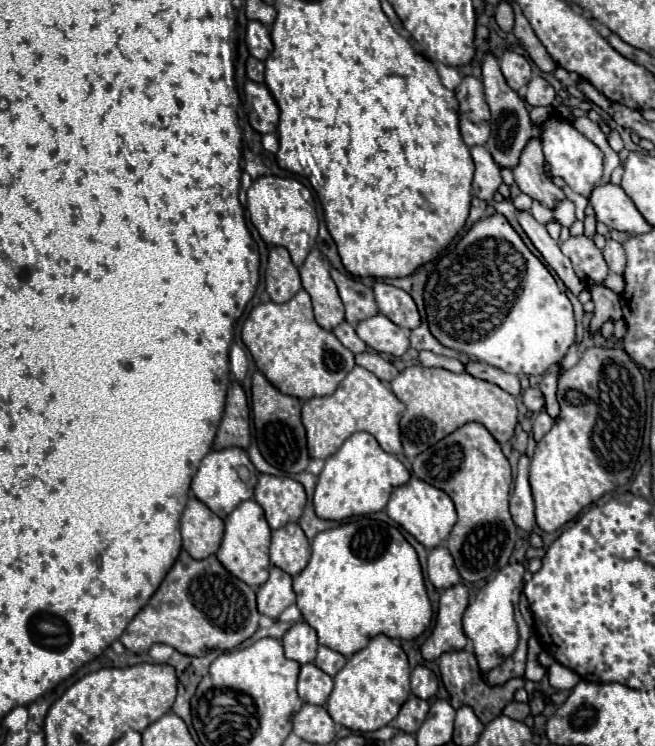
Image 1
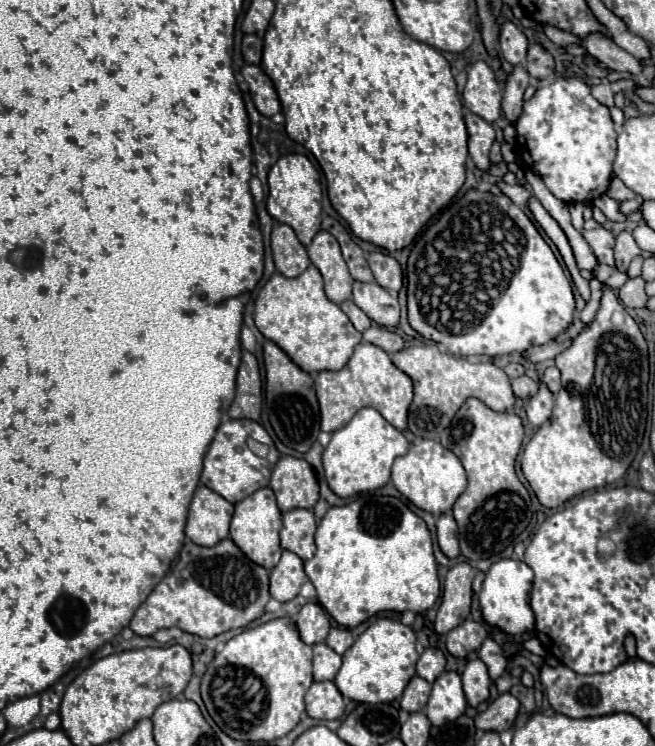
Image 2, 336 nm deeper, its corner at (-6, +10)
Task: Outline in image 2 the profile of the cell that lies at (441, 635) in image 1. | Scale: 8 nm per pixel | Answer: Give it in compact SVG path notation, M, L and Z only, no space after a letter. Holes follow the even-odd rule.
M468 562L456 564L448 570L444 580L442 604L434 620L436 634L448 634L454 626L460 626L470 616L474 574L476 570Z

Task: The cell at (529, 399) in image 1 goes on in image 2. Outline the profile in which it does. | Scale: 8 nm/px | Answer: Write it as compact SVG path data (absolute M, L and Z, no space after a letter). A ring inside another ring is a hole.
M520 376L520 378L514 378L512 380L512 388L514 388L514 394L522 400L534 396L538 392L538 382L532 380L530 376Z

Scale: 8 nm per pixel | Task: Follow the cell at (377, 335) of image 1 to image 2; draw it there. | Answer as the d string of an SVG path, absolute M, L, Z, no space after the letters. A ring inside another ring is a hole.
M354 282L354 304L378 326L382 328L396 328L400 320L400 306L398 300L378 286L376 282L372 284L362 284Z

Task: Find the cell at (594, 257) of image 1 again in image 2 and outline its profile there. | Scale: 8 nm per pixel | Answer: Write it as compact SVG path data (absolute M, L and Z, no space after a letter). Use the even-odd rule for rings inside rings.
M598 226L598 228L594 228L594 230L582 230L582 236L584 236L586 242L590 244L590 248L594 250L598 262L604 262L604 264L614 266L614 258L612 258L614 236L612 236L612 232L608 232L606 228Z

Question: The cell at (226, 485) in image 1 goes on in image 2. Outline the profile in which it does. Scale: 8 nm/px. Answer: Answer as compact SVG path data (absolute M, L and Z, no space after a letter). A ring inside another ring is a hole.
M226 420L220 424L208 454L204 458L204 470L200 482L210 490L218 492L232 504L242 502L246 496L256 492L258 488L268 486L272 468L279 460L280 454L270 440L268 432L252 420Z

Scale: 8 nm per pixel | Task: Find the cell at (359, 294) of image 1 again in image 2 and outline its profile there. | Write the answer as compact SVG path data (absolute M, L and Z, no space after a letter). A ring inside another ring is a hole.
M324 216L322 228L324 228L326 232L334 234L334 238L338 240L352 278L358 280L358 282L372 282L374 276L372 276L370 266L368 266L368 262L366 262L366 258L364 258L364 252L362 252L362 248L352 240L352 236L348 234L348 230L346 230L338 220L334 220L334 218L330 218L330 216Z

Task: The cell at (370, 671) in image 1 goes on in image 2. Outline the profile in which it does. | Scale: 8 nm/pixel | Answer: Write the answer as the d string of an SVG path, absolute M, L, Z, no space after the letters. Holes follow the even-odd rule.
M378 618L370 624L358 640L342 654L342 668L334 678L334 684L342 692L342 696L354 702L366 704L382 704L398 700L416 674L416 662L420 654L416 652L416 636L410 626L404 626L392 618Z

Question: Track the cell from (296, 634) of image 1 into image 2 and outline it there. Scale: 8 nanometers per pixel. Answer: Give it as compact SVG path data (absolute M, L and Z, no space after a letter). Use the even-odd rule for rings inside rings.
M308 602L302 606L298 618L296 618L298 630L300 630L300 638L302 642L306 642L308 646L324 642L330 630L330 618L326 614L326 610L320 604Z

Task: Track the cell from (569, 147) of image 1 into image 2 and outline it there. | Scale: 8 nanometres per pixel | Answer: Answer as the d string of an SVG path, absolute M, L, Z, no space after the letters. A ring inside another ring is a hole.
M558 78L550 86L540 86L538 92L524 102L520 120L516 122L516 150L530 170L534 170L548 190L562 202L592 202L608 190L612 180L612 164L616 158L616 128L606 106L592 98L590 88L580 78Z

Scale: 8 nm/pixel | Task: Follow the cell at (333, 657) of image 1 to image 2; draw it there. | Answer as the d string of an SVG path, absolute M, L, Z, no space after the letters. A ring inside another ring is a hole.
M332 628L328 638L326 638L326 644L332 650L336 650L338 654L344 654L354 644L354 638L352 638L352 634L346 628Z

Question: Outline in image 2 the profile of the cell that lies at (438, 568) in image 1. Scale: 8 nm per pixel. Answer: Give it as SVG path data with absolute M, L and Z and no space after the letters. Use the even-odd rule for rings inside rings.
M448 512L448 514L442 514L442 516L436 520L436 528L438 528L438 546L440 546L440 550L442 550L450 560L454 560L454 558L460 554L456 520L452 518L450 512Z

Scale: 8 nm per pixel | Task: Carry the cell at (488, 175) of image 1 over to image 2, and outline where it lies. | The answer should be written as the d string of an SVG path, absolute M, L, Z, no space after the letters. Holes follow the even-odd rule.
M466 112L464 120L466 120L468 134L470 134L470 140L468 140L470 158L474 160L478 170L488 170L490 168L488 154L490 154L490 148L496 140L494 128L488 122L484 122L482 118L478 118L476 114L472 114L472 112Z

